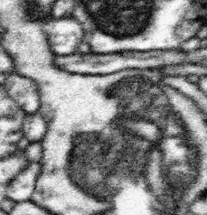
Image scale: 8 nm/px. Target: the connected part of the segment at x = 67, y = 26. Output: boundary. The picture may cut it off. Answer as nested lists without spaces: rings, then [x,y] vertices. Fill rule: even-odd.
[[[50,18],[44,24],[51,50],[58,56],[68,56],[78,52],[85,32],[82,23],[70,18]]]

